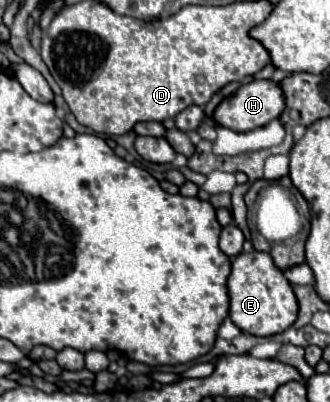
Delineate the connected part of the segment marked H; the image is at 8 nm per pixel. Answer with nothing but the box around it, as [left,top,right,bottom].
[212,81,284,131]

